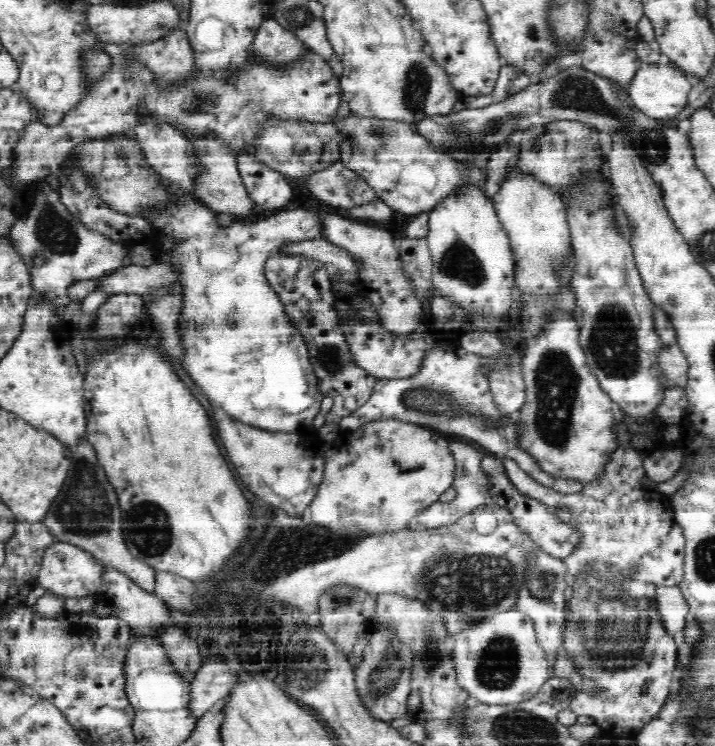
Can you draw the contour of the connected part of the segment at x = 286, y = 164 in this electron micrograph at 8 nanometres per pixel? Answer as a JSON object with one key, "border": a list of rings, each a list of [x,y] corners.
{"border":[[[272,123],[263,129],[261,135],[255,146],[258,161],[285,177],[299,179],[304,174],[324,170],[341,156],[340,132],[335,123]]]}

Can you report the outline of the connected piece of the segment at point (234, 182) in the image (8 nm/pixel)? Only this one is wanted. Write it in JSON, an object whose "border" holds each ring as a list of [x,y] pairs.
{"border":[[[188,136],[190,140],[199,142],[200,163],[207,168],[207,174],[197,183],[197,189],[192,191],[195,198],[201,200],[212,211],[234,216],[237,221],[254,216],[256,203],[248,196],[248,191],[241,182],[237,170],[237,154],[230,146],[218,141]]]}

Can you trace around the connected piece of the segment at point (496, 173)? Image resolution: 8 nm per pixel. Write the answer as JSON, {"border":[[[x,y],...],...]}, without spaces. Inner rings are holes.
{"border":[[[505,141],[500,142],[494,151],[486,154],[483,163],[488,170],[488,182],[483,191],[490,201],[504,184],[504,166],[508,166],[516,157],[518,157],[518,150],[506,150]]]}

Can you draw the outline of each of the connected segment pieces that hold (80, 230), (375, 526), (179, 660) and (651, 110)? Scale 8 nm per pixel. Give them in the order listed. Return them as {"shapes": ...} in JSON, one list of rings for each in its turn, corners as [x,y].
{"shapes":[[[[45,184],[40,188],[43,189],[36,195],[28,216],[24,216],[12,228],[8,240],[12,251],[21,258],[33,288],[48,291],[56,298],[56,303],[64,307],[69,304],[70,286],[82,280],[100,279],[124,266],[130,266],[135,254],[132,247],[111,242],[109,238],[82,226],[65,210],[59,193],[50,186]]],[[[377,417],[376,419],[367,420],[354,430],[340,431],[337,443],[334,446],[330,446],[328,451],[323,452],[323,477],[316,491],[316,496],[310,503],[307,519],[336,534],[352,532],[353,534],[386,535],[387,533],[403,531],[409,528],[408,524],[414,516],[418,516],[419,512],[423,511],[427,506],[439,502],[439,498],[444,496],[447,490],[453,488],[455,472],[456,463],[451,451],[451,444],[446,438],[442,438],[440,434],[428,430],[428,427],[424,427],[421,424],[398,418]]],[[[179,626],[162,636],[161,644],[176,672],[193,681],[205,666],[191,629]]],[[[644,64],[632,82],[629,104],[650,120],[671,122],[674,116],[685,107],[686,95],[692,87],[693,81],[684,72],[678,71],[675,67]]]]}

